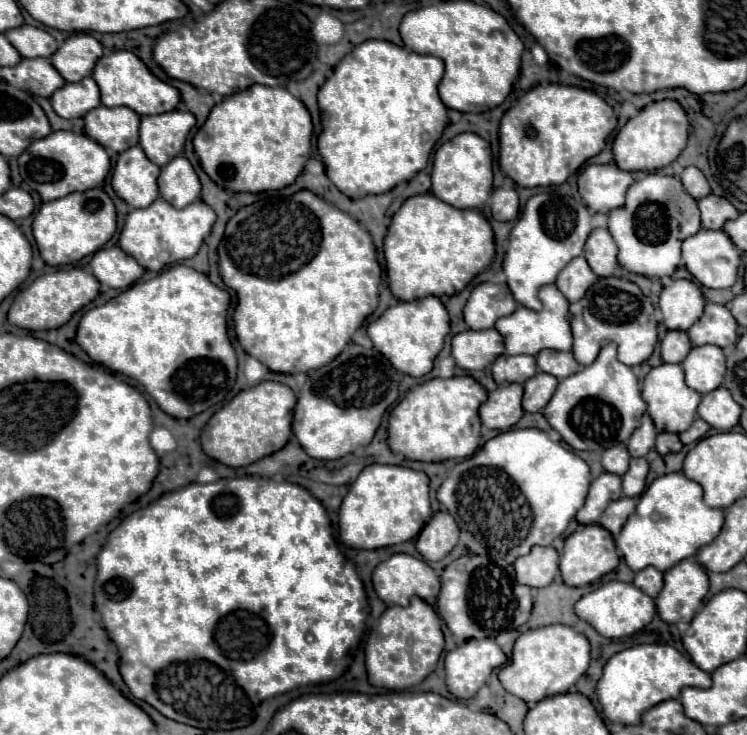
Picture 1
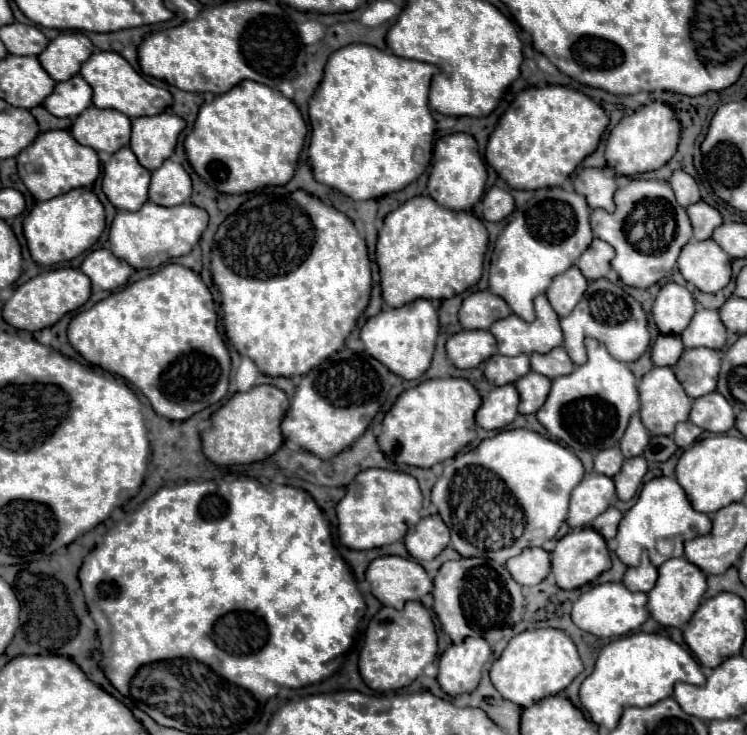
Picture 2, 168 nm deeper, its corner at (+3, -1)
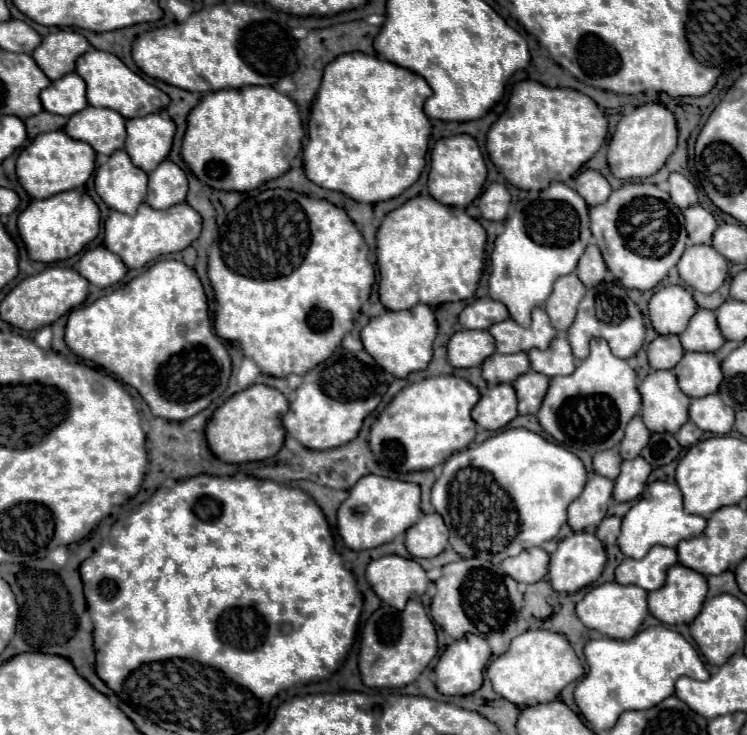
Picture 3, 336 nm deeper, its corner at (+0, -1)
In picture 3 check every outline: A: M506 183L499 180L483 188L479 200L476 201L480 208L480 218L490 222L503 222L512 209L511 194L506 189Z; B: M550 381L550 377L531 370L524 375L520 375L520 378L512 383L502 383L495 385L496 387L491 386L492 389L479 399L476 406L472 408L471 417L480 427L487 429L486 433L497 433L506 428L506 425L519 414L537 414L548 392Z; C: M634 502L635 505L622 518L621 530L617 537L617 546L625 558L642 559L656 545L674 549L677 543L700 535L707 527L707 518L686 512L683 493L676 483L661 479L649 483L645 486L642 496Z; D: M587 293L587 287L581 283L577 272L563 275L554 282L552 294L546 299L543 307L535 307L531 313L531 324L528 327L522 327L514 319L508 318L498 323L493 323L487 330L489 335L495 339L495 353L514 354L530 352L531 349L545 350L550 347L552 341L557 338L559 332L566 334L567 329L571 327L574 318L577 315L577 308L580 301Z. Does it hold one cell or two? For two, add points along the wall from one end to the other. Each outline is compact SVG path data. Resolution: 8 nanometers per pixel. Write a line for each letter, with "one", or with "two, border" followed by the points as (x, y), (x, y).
A: one
B: two, border (511, 383), (515, 390), (518, 414)
C: one
D: two, border (543, 307), (549, 321), (558, 332)

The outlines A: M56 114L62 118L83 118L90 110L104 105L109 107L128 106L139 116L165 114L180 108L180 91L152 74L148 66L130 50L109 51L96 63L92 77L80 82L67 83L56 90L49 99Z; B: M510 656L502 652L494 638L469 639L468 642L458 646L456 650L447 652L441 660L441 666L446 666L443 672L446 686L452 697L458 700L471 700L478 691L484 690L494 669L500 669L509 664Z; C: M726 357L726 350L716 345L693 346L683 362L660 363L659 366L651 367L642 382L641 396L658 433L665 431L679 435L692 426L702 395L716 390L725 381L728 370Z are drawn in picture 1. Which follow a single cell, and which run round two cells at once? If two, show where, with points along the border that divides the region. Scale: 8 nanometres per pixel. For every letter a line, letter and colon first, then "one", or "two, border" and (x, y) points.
A: two, border (93, 77), (99, 89), (101, 104)
B: one
C: two, border (681, 363), (685, 383), (701, 395)

